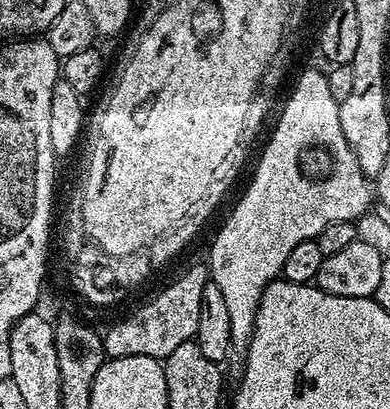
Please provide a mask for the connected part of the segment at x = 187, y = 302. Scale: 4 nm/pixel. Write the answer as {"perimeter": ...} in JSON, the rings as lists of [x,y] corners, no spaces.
{"perimeter":[[[205,266],[190,267],[175,283],[168,284],[155,299],[150,299],[143,307],[136,308],[127,319],[112,324],[102,335],[107,356],[119,359],[131,355],[164,361],[180,345],[191,342],[198,334],[200,309],[207,282],[208,271]]]}

